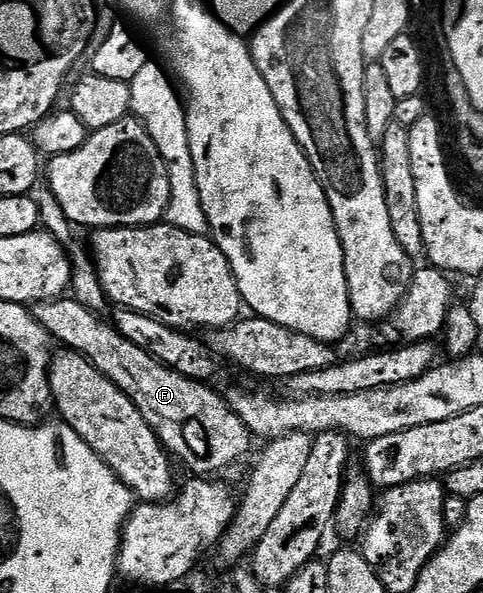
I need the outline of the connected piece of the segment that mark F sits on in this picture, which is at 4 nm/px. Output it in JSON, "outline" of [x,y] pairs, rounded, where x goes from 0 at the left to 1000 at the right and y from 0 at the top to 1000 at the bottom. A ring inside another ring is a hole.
{"outline":[[[128,499],[106,503],[97,509],[79,509],[66,518],[66,526],[72,540],[81,540],[81,546],[89,546],[93,558],[116,578],[182,604],[184,612],[197,622],[213,627],[213,634],[222,634],[222,641],[230,641],[230,648],[238,648],[267,669],[271,681],[280,681],[280,688],[288,688],[288,702],[296,702],[296,708],[304,708],[304,715],[313,715],[313,722],[325,730],[327,742],[333,744],[333,750],[369,781],[375,777],[393,793],[389,796],[393,801],[455,801],[449,799],[455,793],[478,791],[513,762],[516,745],[520,747],[518,728],[503,715],[503,708],[495,708],[495,702],[487,702],[487,695],[460,666],[455,671],[433,653],[433,648],[402,644],[400,639],[362,627],[352,617],[342,617],[329,607],[321,607],[304,594],[296,594],[296,587],[288,587],[288,580],[271,580],[271,573],[257,570],[232,541],[182,523],[172,513],[159,511],[149,499]]]}

